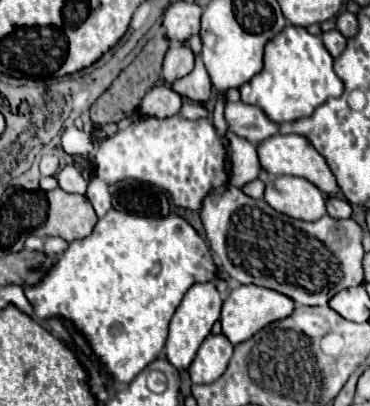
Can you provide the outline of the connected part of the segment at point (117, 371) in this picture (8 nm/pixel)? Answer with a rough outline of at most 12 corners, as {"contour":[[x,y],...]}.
{"contour":[[110,209],[26,289],[102,371],[158,359],[208,243],[180,215]]}

